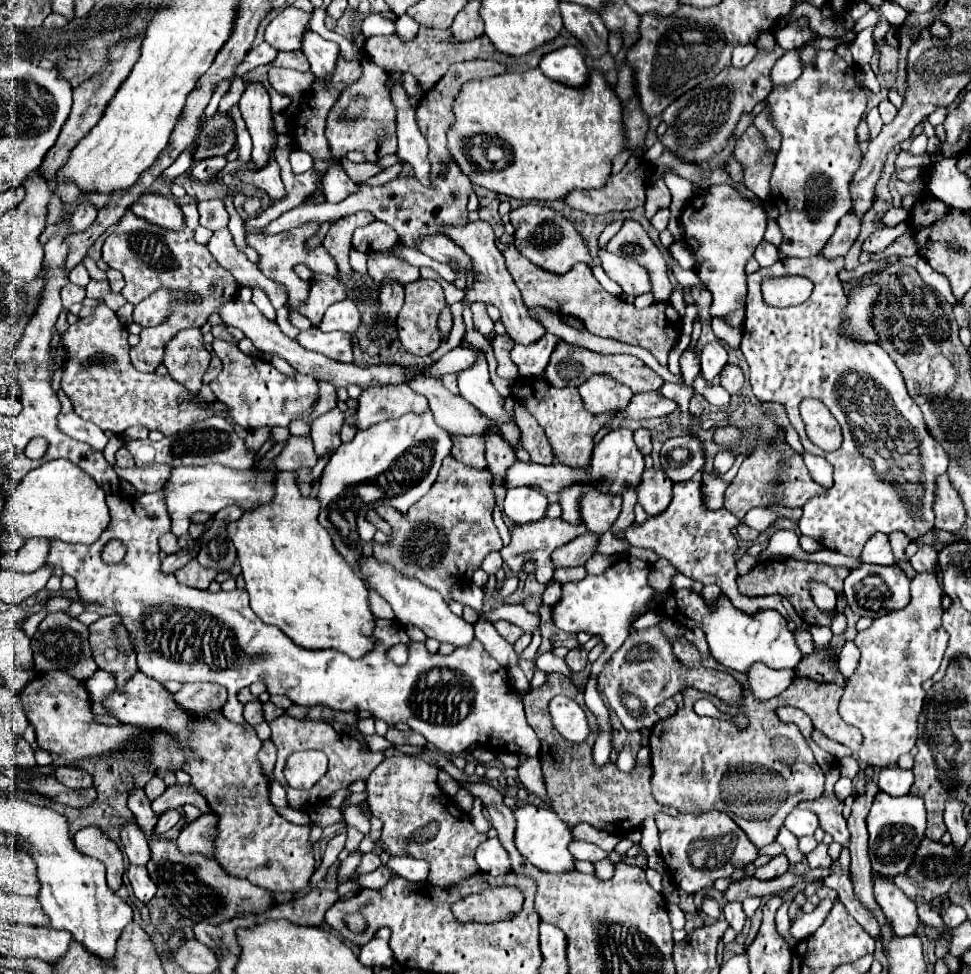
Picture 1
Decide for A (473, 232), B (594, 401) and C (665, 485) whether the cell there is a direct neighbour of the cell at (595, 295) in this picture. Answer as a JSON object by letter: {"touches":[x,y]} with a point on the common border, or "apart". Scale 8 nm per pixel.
{"A":{"touches":[514,281]},"B":"apart","C":"apart"}

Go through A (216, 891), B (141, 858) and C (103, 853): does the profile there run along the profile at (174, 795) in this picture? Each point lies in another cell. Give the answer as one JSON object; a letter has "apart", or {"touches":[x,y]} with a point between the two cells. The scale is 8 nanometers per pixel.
{"A":{"touches":[153,810]},"B":"apart","C":"apart"}

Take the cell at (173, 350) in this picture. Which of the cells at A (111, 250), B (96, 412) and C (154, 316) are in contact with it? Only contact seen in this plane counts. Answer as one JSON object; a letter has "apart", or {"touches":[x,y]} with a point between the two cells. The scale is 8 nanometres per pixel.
{"A":{"touches":[173,336]},"B":{"touches":[182,384]},"C":"apart"}

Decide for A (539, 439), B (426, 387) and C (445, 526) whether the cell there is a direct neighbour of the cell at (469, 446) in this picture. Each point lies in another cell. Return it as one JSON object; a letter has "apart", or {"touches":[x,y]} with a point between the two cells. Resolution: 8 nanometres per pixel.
{"A":"apart","B":{"touches":[467,434]},"C":{"touches":[465,463]}}

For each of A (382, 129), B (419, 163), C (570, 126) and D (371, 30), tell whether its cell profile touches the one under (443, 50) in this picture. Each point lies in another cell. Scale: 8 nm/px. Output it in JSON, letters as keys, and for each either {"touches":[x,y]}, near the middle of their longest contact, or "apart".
{"A":{"touches":[377,64]},"B":{"touches":[395,70]},"C":{"touches":[523,71]},"D":{"touches":[380,35]}}

